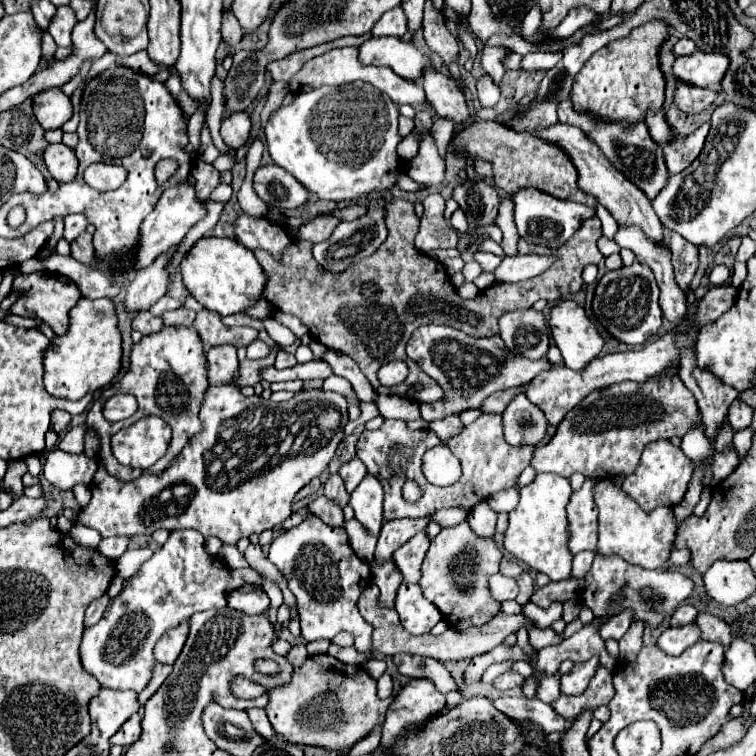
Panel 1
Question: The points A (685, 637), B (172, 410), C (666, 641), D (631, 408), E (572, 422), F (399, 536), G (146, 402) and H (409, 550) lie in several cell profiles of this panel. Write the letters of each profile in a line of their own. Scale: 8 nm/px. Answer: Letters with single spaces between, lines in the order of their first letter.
A C
B G
D E
F
H

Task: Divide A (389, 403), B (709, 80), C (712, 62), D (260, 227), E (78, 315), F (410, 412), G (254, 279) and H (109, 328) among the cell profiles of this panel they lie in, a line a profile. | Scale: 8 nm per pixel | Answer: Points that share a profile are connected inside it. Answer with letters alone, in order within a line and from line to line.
A F
B C
D
E H
G

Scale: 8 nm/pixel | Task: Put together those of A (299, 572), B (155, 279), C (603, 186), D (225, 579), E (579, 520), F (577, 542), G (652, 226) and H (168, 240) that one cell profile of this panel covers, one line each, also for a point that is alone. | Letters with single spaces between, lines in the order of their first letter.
A
B
C G
D
E F
H

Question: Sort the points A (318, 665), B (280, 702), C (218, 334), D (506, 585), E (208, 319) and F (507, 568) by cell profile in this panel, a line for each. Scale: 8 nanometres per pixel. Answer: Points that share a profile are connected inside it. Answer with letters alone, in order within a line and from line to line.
A B
C E
D
F

